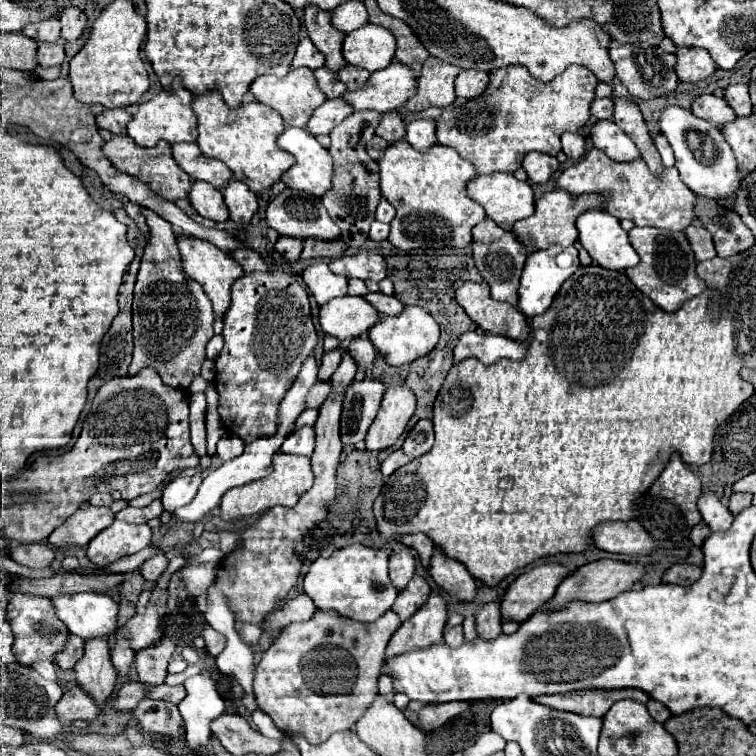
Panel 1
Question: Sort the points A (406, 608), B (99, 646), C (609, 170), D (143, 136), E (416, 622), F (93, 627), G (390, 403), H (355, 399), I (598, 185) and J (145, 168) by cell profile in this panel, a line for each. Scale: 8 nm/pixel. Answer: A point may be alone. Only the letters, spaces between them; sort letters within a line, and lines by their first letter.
A
B
C I
D
E
F
G
H
J

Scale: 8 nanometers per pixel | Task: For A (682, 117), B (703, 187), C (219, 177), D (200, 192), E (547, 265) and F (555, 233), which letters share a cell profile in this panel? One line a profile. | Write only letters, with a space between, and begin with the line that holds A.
A B
C
D
E
F

